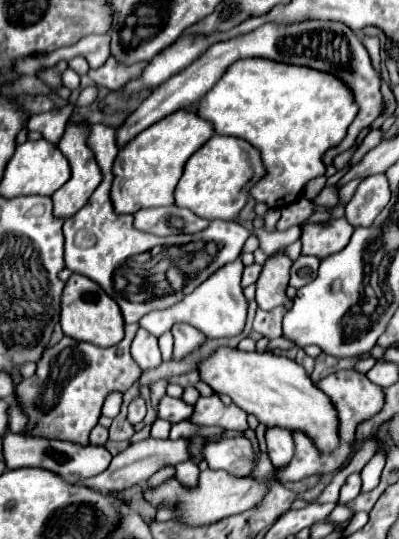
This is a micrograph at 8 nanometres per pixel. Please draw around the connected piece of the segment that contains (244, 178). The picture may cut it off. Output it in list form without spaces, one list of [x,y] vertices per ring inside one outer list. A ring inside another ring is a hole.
[[[214,135],[204,147],[200,147],[186,163],[184,175],[176,187],[176,205],[186,207],[192,213],[212,221],[228,219],[234,221],[250,199],[250,191],[244,191],[246,185],[256,177],[256,183],[264,177],[264,163],[260,151],[254,149],[248,141],[238,137]]]

